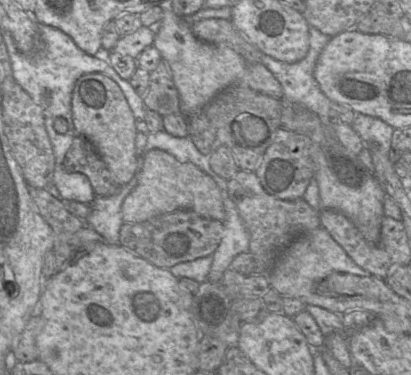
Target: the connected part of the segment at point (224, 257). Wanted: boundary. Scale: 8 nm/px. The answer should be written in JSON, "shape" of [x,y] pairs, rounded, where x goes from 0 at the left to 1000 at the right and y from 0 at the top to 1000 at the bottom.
{"shape":[[[516,451],[513,472],[535,501],[547,555],[543,632],[523,672],[504,747],[538,752],[545,725],[560,715],[567,691],[584,675],[606,672],[608,632],[569,536],[555,515],[552,480]]]}

